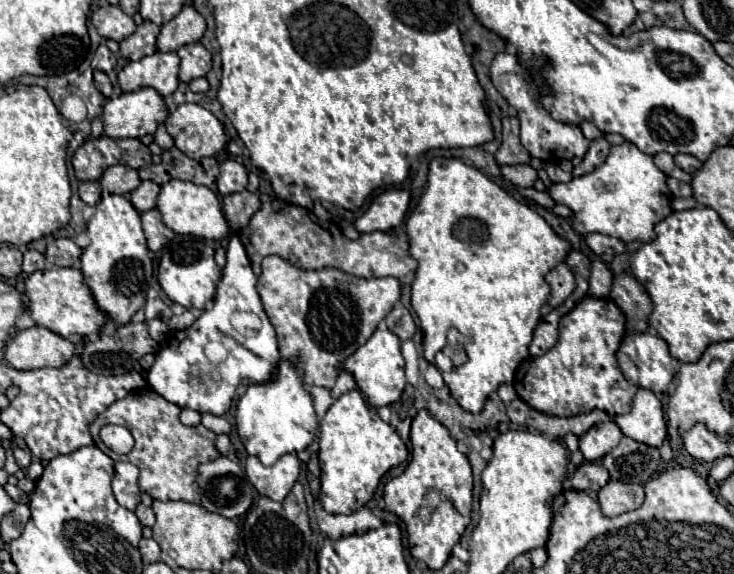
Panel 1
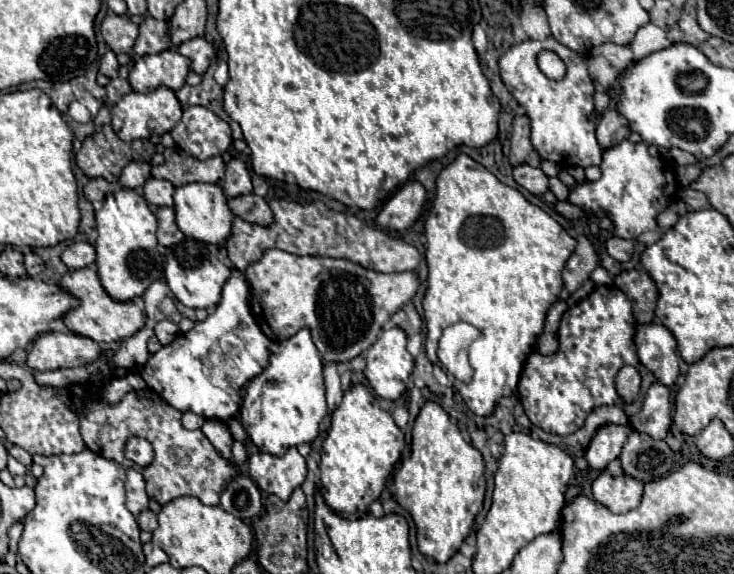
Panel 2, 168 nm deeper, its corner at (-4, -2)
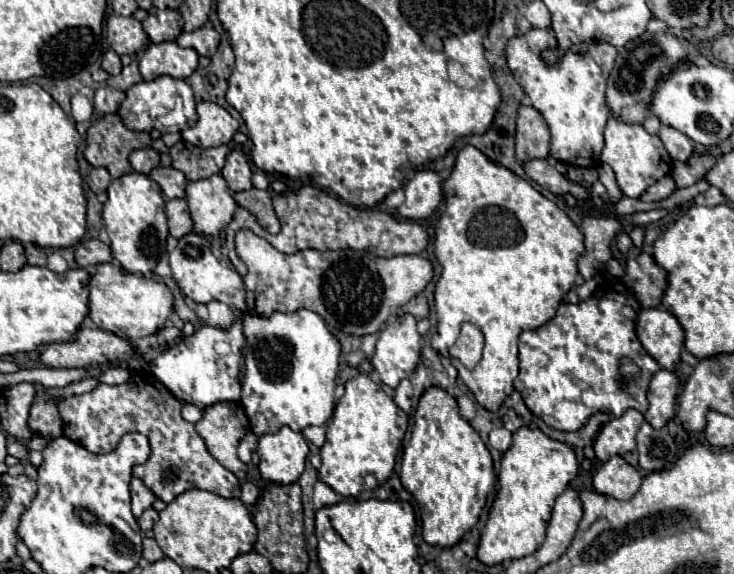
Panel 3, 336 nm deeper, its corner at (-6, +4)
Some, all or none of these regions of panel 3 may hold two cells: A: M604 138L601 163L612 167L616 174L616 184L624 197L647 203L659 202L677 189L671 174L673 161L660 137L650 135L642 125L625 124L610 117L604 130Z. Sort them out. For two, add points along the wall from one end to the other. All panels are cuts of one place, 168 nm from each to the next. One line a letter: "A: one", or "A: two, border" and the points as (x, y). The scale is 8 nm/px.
A: two, border (670, 173), (652, 183), (637, 198)

